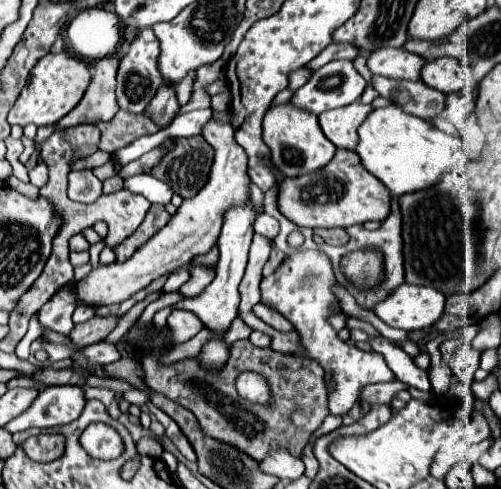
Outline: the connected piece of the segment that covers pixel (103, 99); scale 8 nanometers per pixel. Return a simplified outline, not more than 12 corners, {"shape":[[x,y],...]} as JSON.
{"shape":[[119,52],[101,58],[83,100],[55,124],[107,122],[115,100]]}

